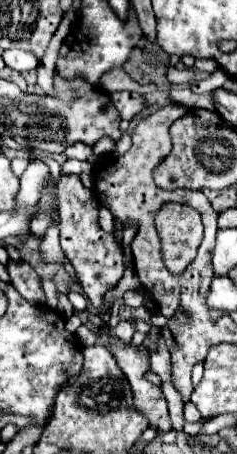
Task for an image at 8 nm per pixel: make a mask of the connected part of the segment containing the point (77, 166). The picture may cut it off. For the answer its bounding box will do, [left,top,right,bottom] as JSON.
[61,159,91,175]

